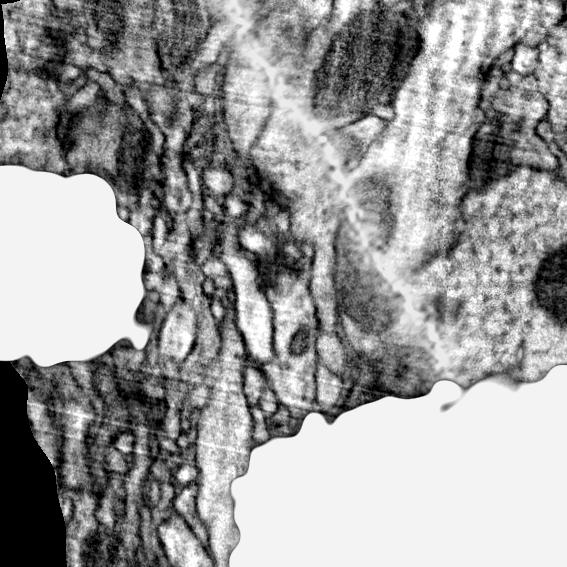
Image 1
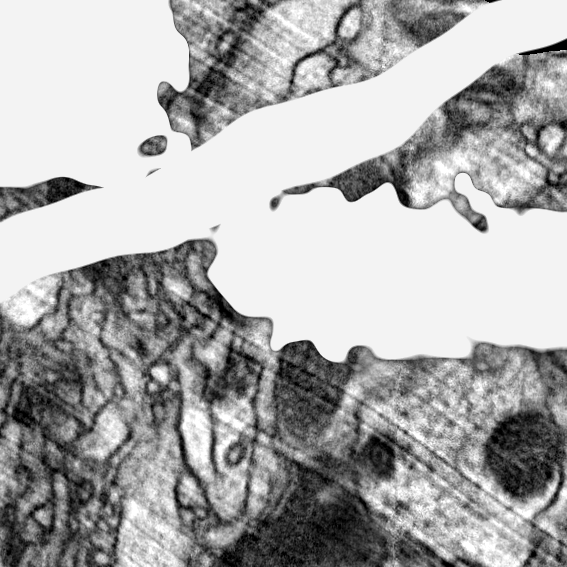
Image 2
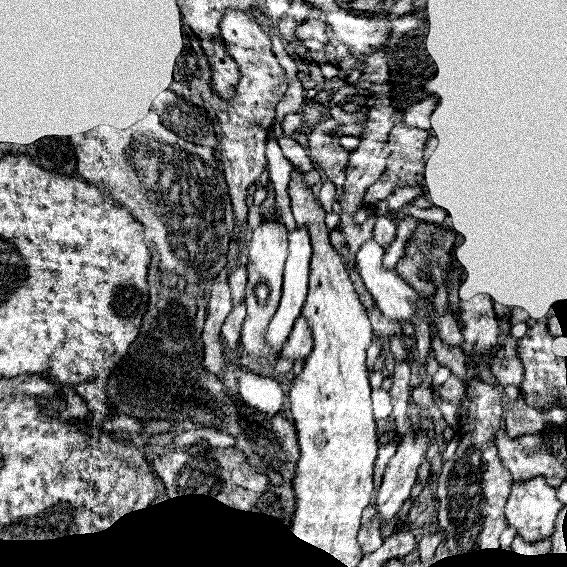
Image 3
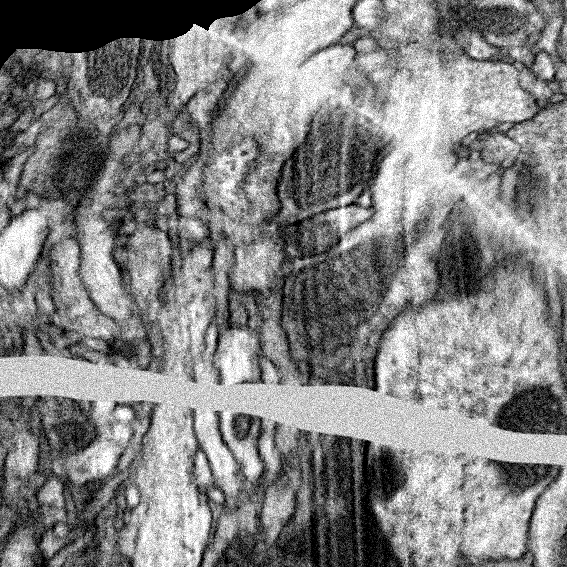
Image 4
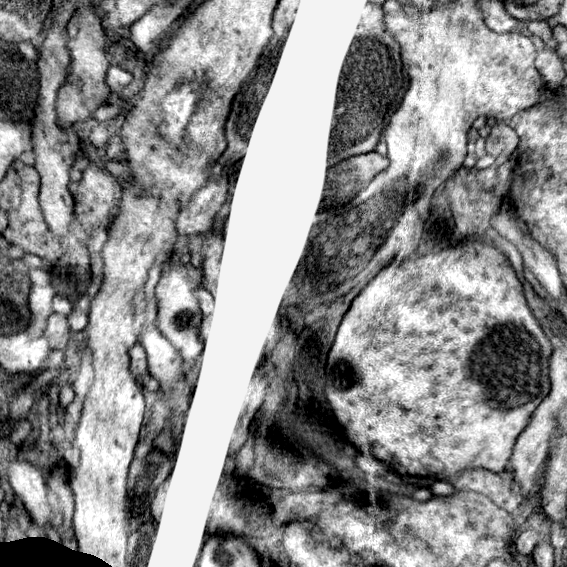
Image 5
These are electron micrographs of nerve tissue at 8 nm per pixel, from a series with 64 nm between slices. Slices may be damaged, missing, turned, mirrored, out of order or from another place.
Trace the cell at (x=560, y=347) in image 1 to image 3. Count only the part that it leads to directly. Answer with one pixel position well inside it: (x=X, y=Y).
(x=54, y=270)

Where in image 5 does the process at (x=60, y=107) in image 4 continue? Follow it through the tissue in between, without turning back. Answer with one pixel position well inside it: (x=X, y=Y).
(x=2, y=85)

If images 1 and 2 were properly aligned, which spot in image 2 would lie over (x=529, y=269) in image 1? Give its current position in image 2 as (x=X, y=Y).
(x=485, y=429)

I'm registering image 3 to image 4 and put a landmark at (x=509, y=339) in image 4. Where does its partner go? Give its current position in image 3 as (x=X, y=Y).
(x=22, y=201)

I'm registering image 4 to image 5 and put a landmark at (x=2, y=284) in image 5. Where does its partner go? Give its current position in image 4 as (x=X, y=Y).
(x=63, y=406)

